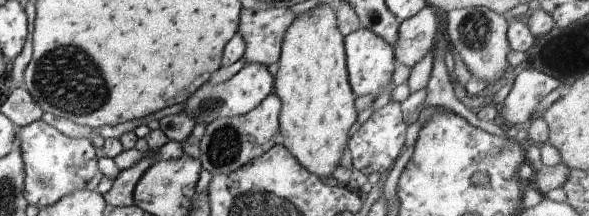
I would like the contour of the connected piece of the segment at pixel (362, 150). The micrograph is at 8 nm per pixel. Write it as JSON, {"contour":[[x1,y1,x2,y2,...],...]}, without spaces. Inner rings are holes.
{"contour":[[390,101,379,111,373,113,367,122,348,139,348,148,351,152,352,164,358,174,366,176,371,173,389,172,398,157,401,156,405,145,407,125,402,118,402,107,399,102]]}

